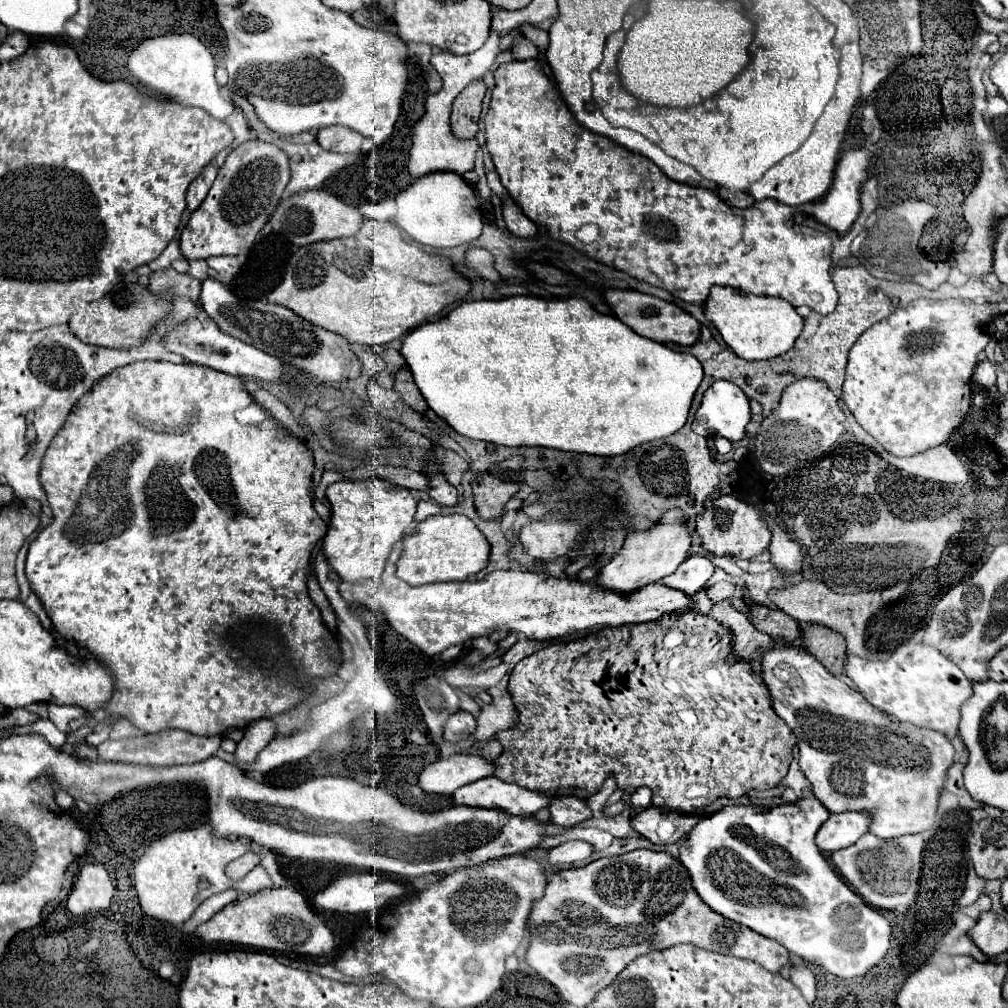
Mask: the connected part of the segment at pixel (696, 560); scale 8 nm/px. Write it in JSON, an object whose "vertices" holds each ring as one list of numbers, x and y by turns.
{"vertices":[[689,556,673,574,665,576,661,584,681,590,687,596,705,588,705,582,713,576,713,564,705,556]]}

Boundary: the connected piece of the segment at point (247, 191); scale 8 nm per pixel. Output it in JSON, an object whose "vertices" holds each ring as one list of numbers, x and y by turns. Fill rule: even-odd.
{"vertices":[[251,140,237,146,219,168,219,174,201,202,191,214,187,230,183,230,179,246,185,260,207,260,211,256,237,256,247,254,255,242,255,236,265,226,273,210,277,208,281,194,291,178,289,158,285,152,263,140],[255,164,255,182,253,182]]}

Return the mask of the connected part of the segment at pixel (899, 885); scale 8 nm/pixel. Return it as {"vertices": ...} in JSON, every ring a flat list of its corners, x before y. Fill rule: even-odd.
{"vertices":[[867,832,853,846,837,850,831,854,831,860,837,872,855,888,861,898,881,910,897,910,901,914,909,912,911,904,917,898,919,876,921,876,921,858,925,850,923,834,907,834,893,840,881,840,875,834]]}

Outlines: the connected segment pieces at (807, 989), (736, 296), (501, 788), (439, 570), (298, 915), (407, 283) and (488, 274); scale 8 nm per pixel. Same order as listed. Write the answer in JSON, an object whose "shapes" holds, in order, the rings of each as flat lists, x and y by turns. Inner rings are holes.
{"shapes":[[[791,966,791,982,801,990,807,1002,815,1000,815,974,807,966]],[[725,286,711,288,703,304,703,312,721,334,725,344,743,360,771,360,781,356,793,348,797,336,803,330,803,318,789,302,771,296,747,294]],[[487,776,465,784,463,788,457,788,453,792,453,804,503,810,513,816,531,816,549,804,549,796]],[[463,514,429,516,417,524,411,534,403,538,403,552,397,560,397,576,407,584,419,586,427,582,467,580,471,574,481,572,489,564,489,542,477,526]],[[271,888,235,904,227,904,209,922,201,924,195,934,205,942,219,940,273,952,297,952,309,956,325,956,335,946,331,930,313,914,305,898,291,888]],[[367,220,351,238,335,238,297,248,287,262,283,282,269,294,269,302,293,310,307,322,339,334,351,344,383,346,421,326,429,316,435,316,455,300,461,300,469,290,469,278,453,270,449,256,427,254,409,244,401,236,401,230,391,222]],[[471,248,467,252,467,266,477,270,485,280,491,282,501,282,499,272,493,268,493,258,489,252,485,252,483,248]]]}

